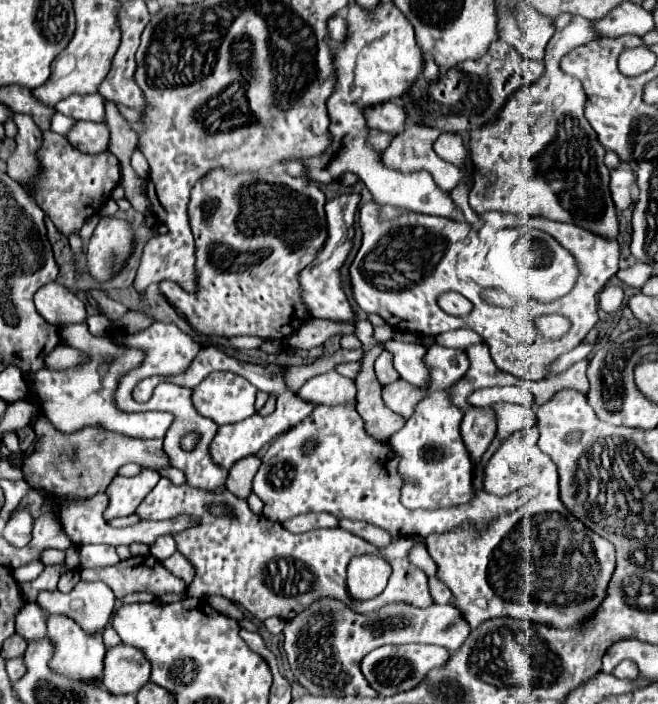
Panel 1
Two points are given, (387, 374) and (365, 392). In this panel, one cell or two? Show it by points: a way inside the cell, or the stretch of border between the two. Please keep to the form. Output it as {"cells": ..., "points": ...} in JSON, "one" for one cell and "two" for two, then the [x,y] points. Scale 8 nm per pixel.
{"cells":"two","points":[[381,388],[380,382],[378,381],[378,378],[375,374],[374,367],[376,359],[378,359],[378,357],[382,354],[382,351],[385,350]]}

